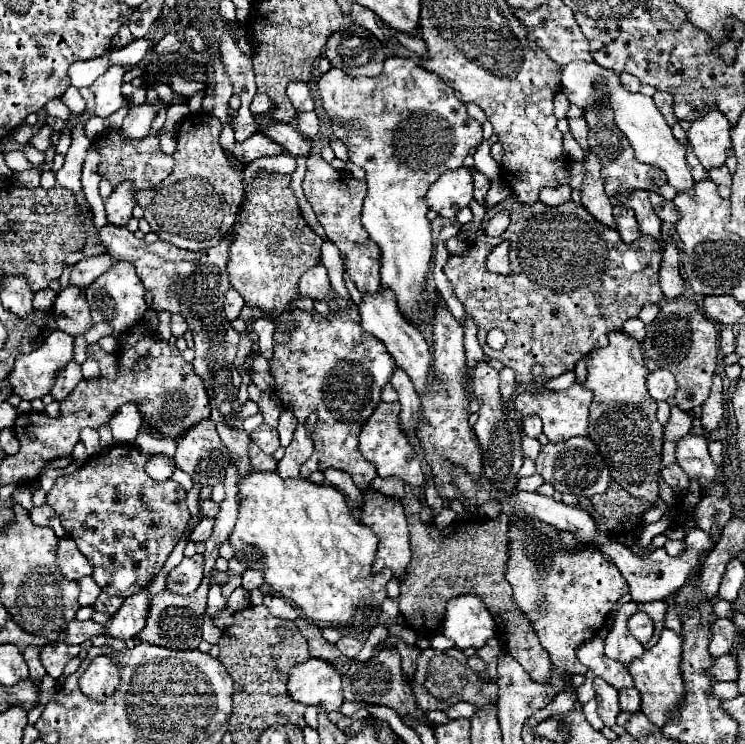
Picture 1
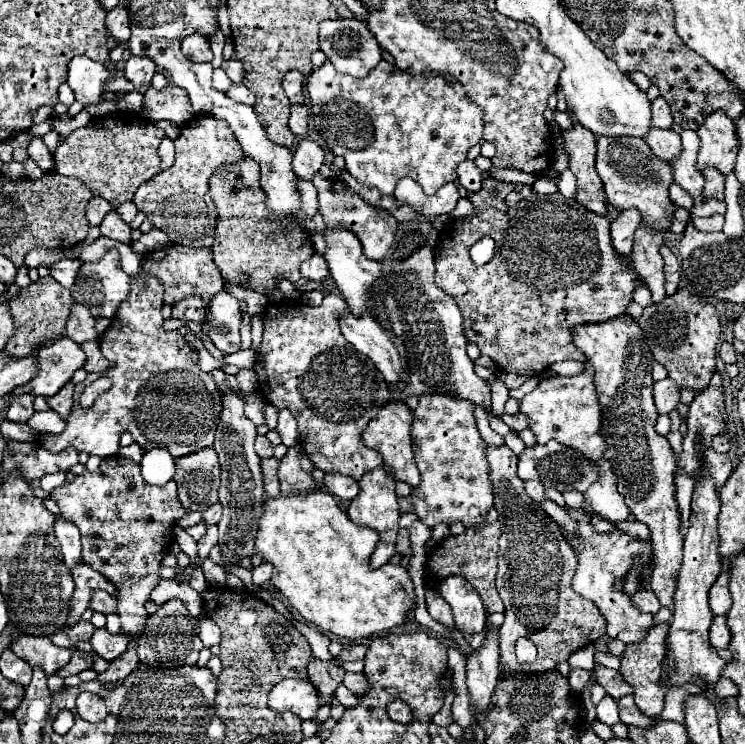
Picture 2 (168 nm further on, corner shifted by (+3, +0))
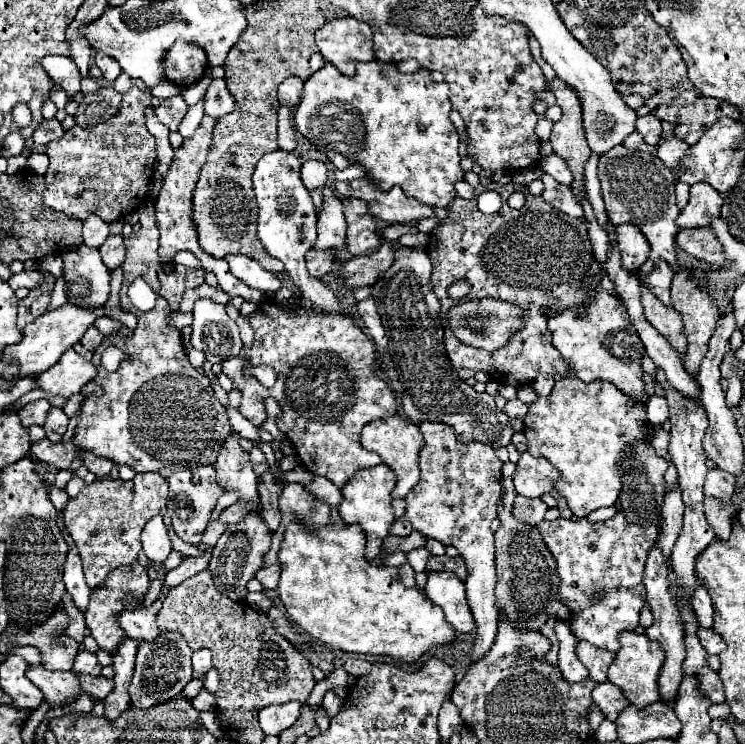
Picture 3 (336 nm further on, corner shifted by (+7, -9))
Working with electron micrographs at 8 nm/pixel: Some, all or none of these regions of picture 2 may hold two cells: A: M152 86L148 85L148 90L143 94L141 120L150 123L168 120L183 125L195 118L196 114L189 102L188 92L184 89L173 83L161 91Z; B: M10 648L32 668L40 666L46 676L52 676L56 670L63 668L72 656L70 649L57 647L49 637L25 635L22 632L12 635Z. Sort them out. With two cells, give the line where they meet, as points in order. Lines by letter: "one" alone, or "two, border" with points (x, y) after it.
A: one
B: one

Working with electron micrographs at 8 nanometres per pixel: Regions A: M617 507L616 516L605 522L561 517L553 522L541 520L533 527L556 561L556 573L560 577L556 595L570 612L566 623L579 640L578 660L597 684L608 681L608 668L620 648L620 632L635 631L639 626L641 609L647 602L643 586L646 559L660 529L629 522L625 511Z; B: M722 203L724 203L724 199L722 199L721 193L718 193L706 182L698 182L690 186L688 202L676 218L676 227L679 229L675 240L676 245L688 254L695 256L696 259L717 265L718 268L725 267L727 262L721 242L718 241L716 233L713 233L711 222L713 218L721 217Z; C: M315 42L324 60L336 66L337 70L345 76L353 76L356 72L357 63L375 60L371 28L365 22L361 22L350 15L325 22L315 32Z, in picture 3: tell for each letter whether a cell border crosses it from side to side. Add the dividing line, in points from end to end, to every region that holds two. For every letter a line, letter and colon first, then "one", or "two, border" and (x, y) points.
A: two, border (579, 640), (584, 639), (589, 643), (614, 653)
B: two, border (710, 227), (698, 226), (679, 230)
C: one

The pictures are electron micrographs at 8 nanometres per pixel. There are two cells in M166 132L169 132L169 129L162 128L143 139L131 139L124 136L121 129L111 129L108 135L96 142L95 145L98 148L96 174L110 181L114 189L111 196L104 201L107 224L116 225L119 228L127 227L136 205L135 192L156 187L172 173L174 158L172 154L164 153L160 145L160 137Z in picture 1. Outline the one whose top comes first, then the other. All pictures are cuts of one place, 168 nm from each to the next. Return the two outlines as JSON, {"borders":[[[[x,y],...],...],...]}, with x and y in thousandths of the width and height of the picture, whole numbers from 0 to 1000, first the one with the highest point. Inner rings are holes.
{"borders":[[[[217,172],[192,187],[176,187],[166,183],[162,173],[149,173],[145,181],[134,185],[128,194],[132,199],[129,234],[148,243],[153,255],[165,243],[177,243],[183,257],[209,251],[231,233],[234,226],[231,207],[216,202],[215,184],[223,177],[227,177],[227,173]]],[[[165,243],[154,251],[149,263],[140,270],[144,301],[156,302],[160,306],[170,305],[183,276],[181,258],[177,243]]]]}

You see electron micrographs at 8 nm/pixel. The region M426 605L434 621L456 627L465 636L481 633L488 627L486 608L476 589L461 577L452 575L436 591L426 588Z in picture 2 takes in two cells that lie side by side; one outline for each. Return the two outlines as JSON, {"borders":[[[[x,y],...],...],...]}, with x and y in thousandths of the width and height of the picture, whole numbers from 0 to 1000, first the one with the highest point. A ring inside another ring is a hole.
{"borders":[[[[607,773],[596,778],[585,793],[605,816],[612,845],[624,855],[646,851],[655,843],[652,817],[639,792],[619,776]]],[[[572,790],[572,813],[574,824],[580,828],[583,835],[588,835],[599,843],[611,843],[609,831],[605,824],[605,816],[596,808],[596,804],[587,798],[585,794]]]]}

